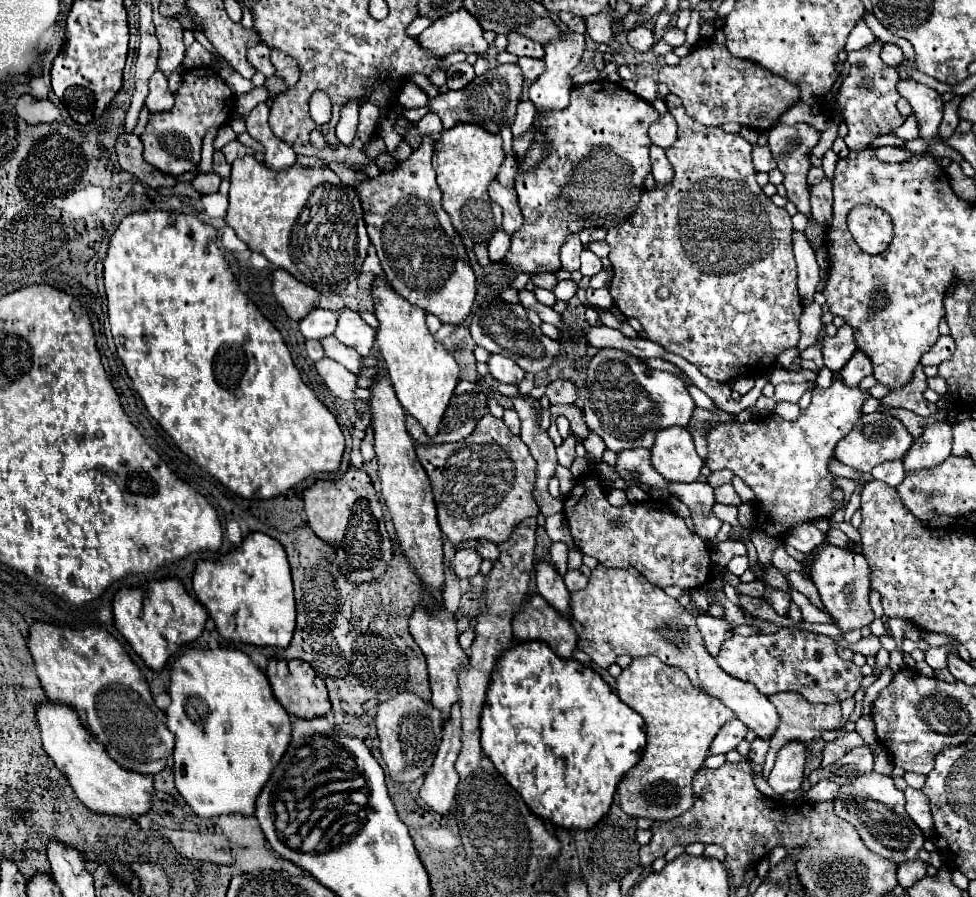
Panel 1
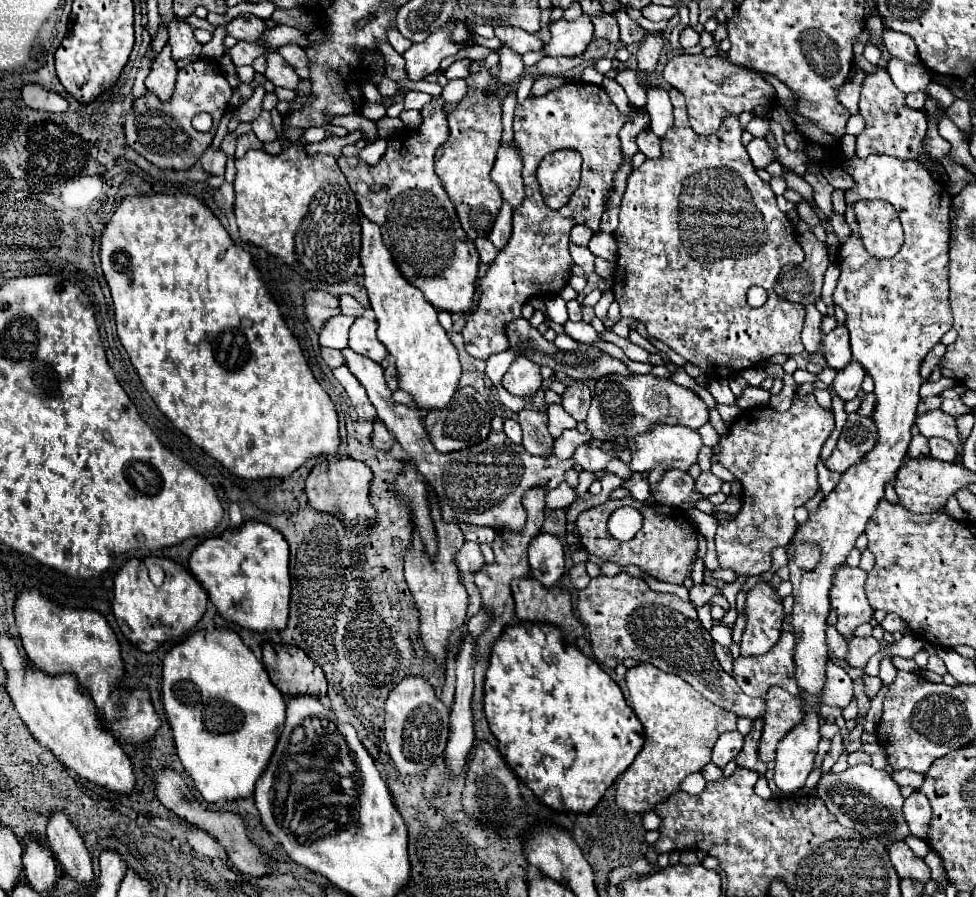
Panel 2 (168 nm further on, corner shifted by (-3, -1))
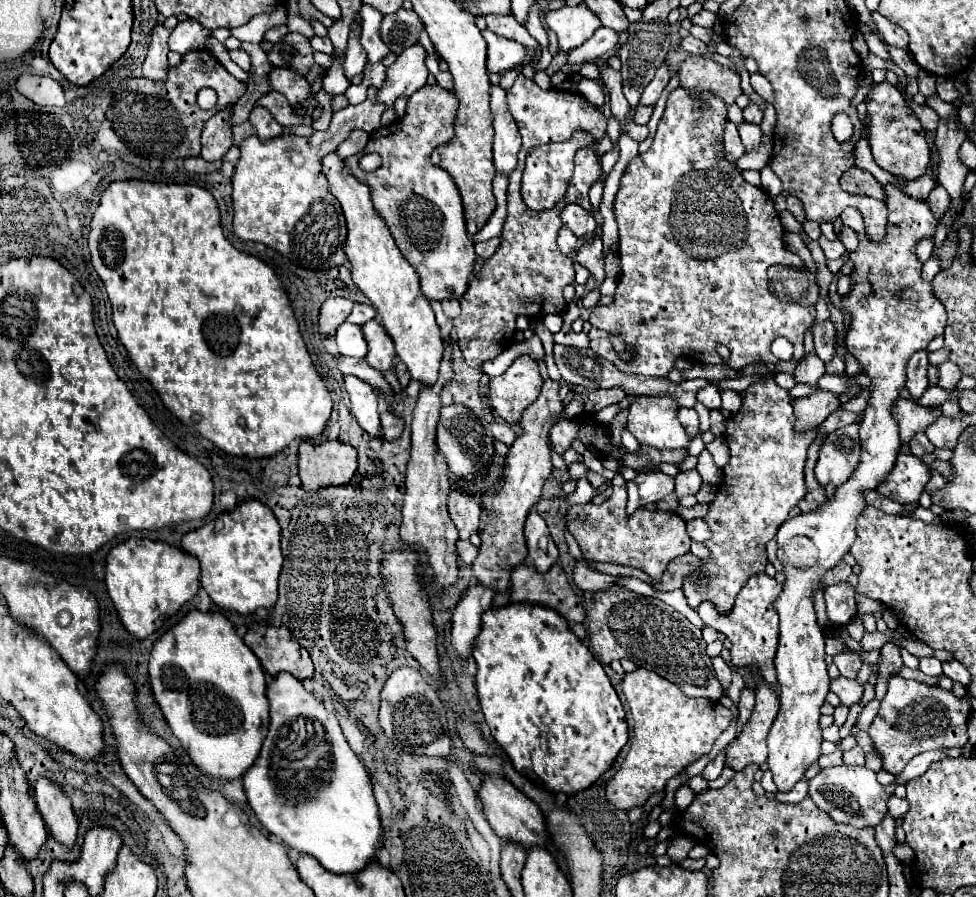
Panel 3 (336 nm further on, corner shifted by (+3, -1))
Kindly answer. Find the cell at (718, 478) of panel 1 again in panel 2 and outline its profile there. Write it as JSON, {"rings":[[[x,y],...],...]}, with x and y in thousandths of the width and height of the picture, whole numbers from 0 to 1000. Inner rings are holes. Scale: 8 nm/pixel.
{"rings":[[[723,525],[719,527],[715,534],[713,534],[713,545],[719,550],[719,552],[730,552],[730,550],[736,550],[738,543],[740,543],[740,534],[734,532],[730,525]]]}

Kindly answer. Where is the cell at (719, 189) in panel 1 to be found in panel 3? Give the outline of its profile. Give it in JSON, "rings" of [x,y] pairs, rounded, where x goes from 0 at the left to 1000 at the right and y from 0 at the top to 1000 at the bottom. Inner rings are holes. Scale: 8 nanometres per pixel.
{"rings":[[[701,97],[691,99],[684,106],[682,113],[682,124],[674,137],[668,164],[660,171],[654,173],[645,179],[641,193],[637,195],[635,202],[635,211],[629,224],[629,237],[631,237],[631,246],[633,246],[633,255],[635,255],[635,291],[637,291],[637,304],[633,309],[633,320],[631,320],[631,333],[625,342],[621,340],[613,340],[607,344],[605,351],[605,360],[611,367],[619,367],[619,369],[627,369],[627,371],[635,371],[639,373],[639,378],[643,380],[643,385],[652,385],[652,400],[645,405],[635,402],[635,398],[631,396],[631,391],[627,389],[627,382],[623,378],[613,378],[613,380],[605,380],[605,387],[611,396],[623,400],[631,411],[639,414],[639,416],[656,416],[656,418],[666,418],[666,420],[684,420],[686,411],[691,409],[691,402],[695,398],[703,398],[711,405],[725,405],[725,407],[746,407],[748,411],[760,411],[766,405],[797,405],[799,400],[791,396],[789,385],[795,376],[805,376],[811,385],[814,385],[814,402],[820,402],[824,398],[824,373],[826,369],[832,365],[834,356],[836,356],[836,342],[834,340],[811,340],[811,338],[801,338],[797,336],[789,322],[787,322],[787,298],[793,293],[824,293],[816,282],[807,280],[805,271],[803,271],[803,255],[799,249],[799,242],[793,233],[793,226],[789,222],[789,217],[779,211],[773,208],[768,204],[764,204],[758,195],[758,191],[752,188],[752,182],[744,179],[740,173],[740,162],[738,162],[738,153],[742,151],[742,135],[744,135],[744,115],[732,106],[732,104],[717,104],[717,108],[713,108],[711,104],[707,104]],[[734,385],[744,385],[748,389],[748,398],[740,400],[734,391]]]}

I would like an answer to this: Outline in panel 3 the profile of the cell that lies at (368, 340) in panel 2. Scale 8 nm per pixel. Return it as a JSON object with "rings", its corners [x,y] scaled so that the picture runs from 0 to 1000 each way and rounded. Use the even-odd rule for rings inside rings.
{"rings":[[[381,356],[381,358],[373,360],[371,367],[373,367],[373,376],[377,380],[375,402],[391,416],[393,414],[404,414],[404,400],[406,400],[404,382],[402,382],[400,373],[395,371],[395,367],[389,365],[389,358]]]}

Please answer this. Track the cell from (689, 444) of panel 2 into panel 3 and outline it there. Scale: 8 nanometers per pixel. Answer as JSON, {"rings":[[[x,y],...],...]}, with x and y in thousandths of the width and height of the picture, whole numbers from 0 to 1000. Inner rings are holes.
{"rings":[[[648,443],[641,476],[654,494],[664,494],[674,501],[701,501],[707,489],[695,469],[695,456],[697,452],[689,443]]]}

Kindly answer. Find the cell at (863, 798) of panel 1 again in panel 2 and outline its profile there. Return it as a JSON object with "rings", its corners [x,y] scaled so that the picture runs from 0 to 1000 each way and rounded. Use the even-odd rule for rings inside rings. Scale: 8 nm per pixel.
{"rings":[[[877,853],[869,855],[865,862],[848,862],[838,871],[838,889],[846,895],[848,904],[859,913],[863,922],[871,922],[879,926],[883,933],[895,933],[908,944],[928,938],[932,924],[928,920],[920,875],[908,860],[900,860],[893,853]]]}

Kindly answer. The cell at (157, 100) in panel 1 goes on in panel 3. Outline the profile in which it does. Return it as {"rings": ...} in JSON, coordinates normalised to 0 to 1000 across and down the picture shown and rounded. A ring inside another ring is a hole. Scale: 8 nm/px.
{"rings":[[[166,26],[160,28],[156,32],[156,39],[154,39],[154,52],[152,52],[152,61],[148,66],[148,86],[156,88],[156,90],[168,90],[168,86],[172,84],[170,77],[172,77],[172,41],[174,41],[176,32],[168,30]]]}

